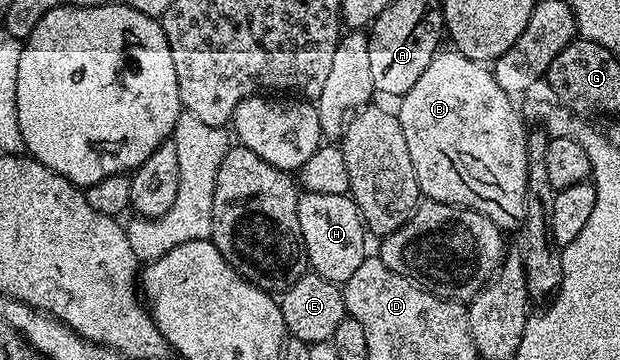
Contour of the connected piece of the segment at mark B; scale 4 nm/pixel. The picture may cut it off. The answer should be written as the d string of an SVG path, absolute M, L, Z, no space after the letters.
M440 50L425 66L425 74L413 82L413 90L406 92L398 104L401 134L405 134L409 146L420 193L428 200L477 210L501 230L522 229L527 201L529 128L513 97L497 86L494 71L486 63L465 58L454 50Z

